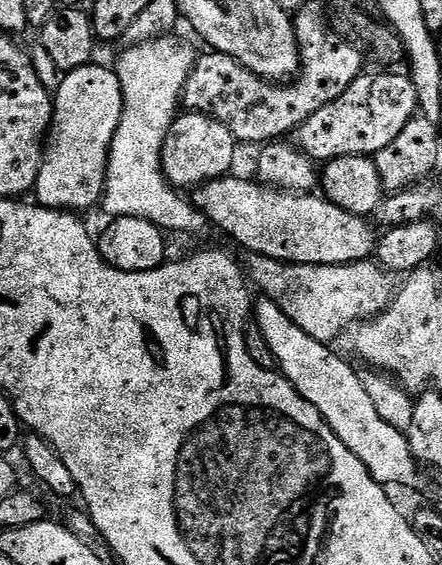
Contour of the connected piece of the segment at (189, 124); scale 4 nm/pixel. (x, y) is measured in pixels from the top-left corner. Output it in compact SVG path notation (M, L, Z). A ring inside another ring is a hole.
M179 112L164 139L162 173L175 189L192 191L208 181L227 176L233 170L230 168L234 165L234 148L234 136L224 123L203 113Z

